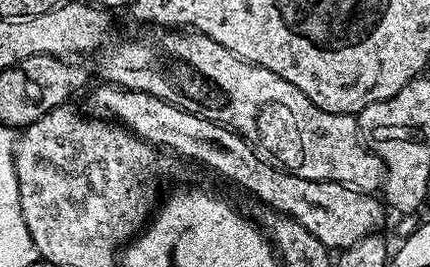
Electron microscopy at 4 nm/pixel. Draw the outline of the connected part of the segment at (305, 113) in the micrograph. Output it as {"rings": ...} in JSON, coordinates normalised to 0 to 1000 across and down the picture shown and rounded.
{"rings":[[[449,112],[351,120],[358,120],[351,135],[321,135],[314,150],[284,150],[277,165],[249,172],[228,240],[228,270],[244,311],[381,367],[381,382],[400,382],[400,397],[419,397],[465,442],[519,464],[523,479],[558,498],[586,547],[586,562],[614,592],[614,607],[656,644],[688,652],[688,667],[781,682],[863,727],[886,708],[898,640],[879,581],[844,539],[833,453],[821,431],[744,412],[744,397],[688,337],[679,307],[660,307],[651,277],[633,277],[633,262],[614,262],[602,240],[540,202],[540,187],[512,172],[512,157],[493,157],[493,142],[474,127]]]}

